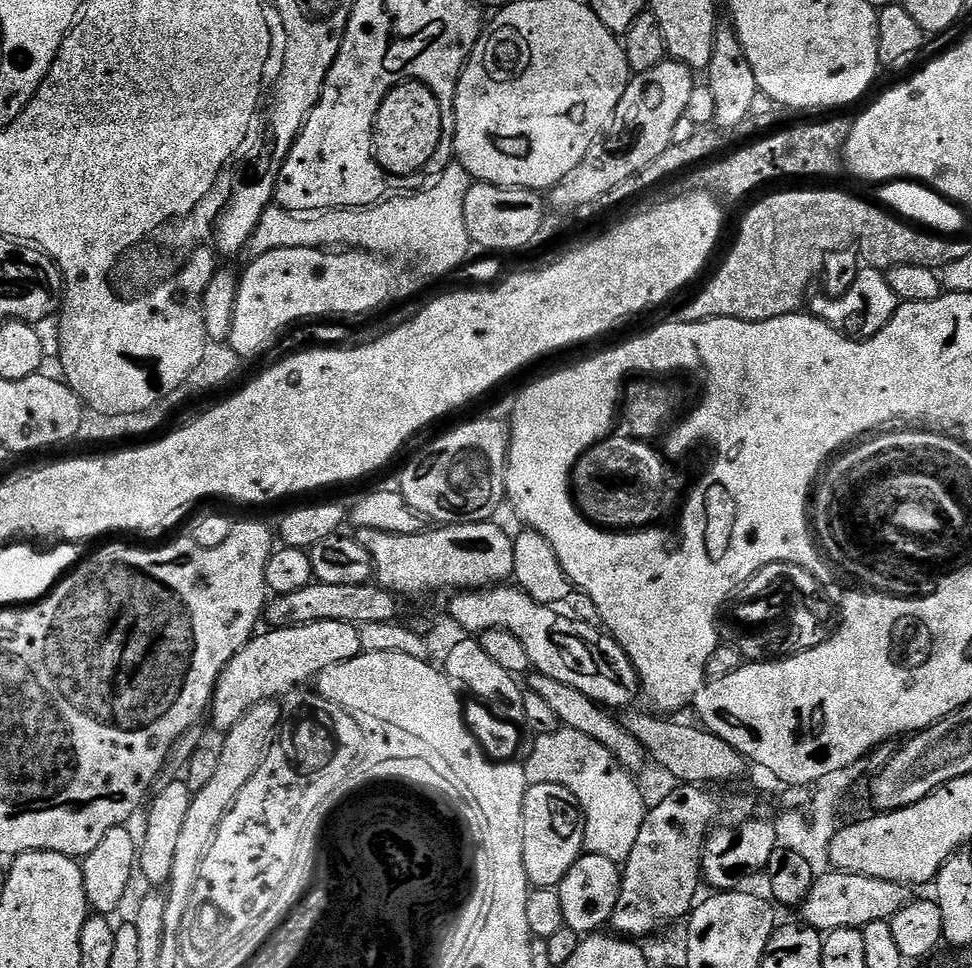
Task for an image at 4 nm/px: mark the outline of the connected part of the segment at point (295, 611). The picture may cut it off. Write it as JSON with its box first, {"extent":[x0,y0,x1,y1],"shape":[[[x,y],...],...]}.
{"extent":[263,582,397,628],"shape":[[[313,582],[302,590],[294,590],[294,594],[273,595],[264,609],[263,619],[269,620],[272,628],[293,628],[310,622],[346,622],[359,626],[370,622],[395,621],[397,619],[395,599],[397,600],[397,597],[393,593],[381,588],[375,582],[342,586]]]}

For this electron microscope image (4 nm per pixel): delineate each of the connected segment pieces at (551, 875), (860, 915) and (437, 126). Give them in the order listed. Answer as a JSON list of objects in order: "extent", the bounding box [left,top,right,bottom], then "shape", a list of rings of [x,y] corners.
[{"extent":[522,784,584,889],"shape":[[[533,784],[522,806],[522,862],[532,888],[559,889],[566,870],[584,852],[584,812],[580,803],[557,784]]]},{"extent":[799,870,910,934],"shape":[[[828,870],[825,876],[817,875],[812,881],[810,894],[799,905],[799,919],[812,927],[815,932],[827,934],[843,928],[863,930],[875,920],[891,921],[910,899],[909,885],[886,882],[886,878],[870,878],[853,872]]]},{"extent":[373,81,442,176],"shape":[[[404,81],[388,92],[376,115],[373,132],[373,152],[379,165],[388,170],[390,176],[413,176],[422,172],[431,163],[434,152],[440,148],[442,132],[441,106],[431,87],[420,81]]]}]

